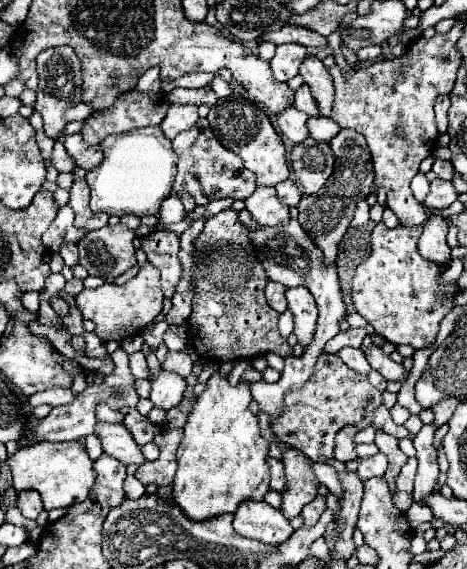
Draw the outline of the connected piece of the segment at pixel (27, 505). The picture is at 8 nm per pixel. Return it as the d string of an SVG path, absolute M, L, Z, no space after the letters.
M22 491L18 495L18 509L26 519L36 519L38 513L44 509L40 503L40 495L36 491Z

